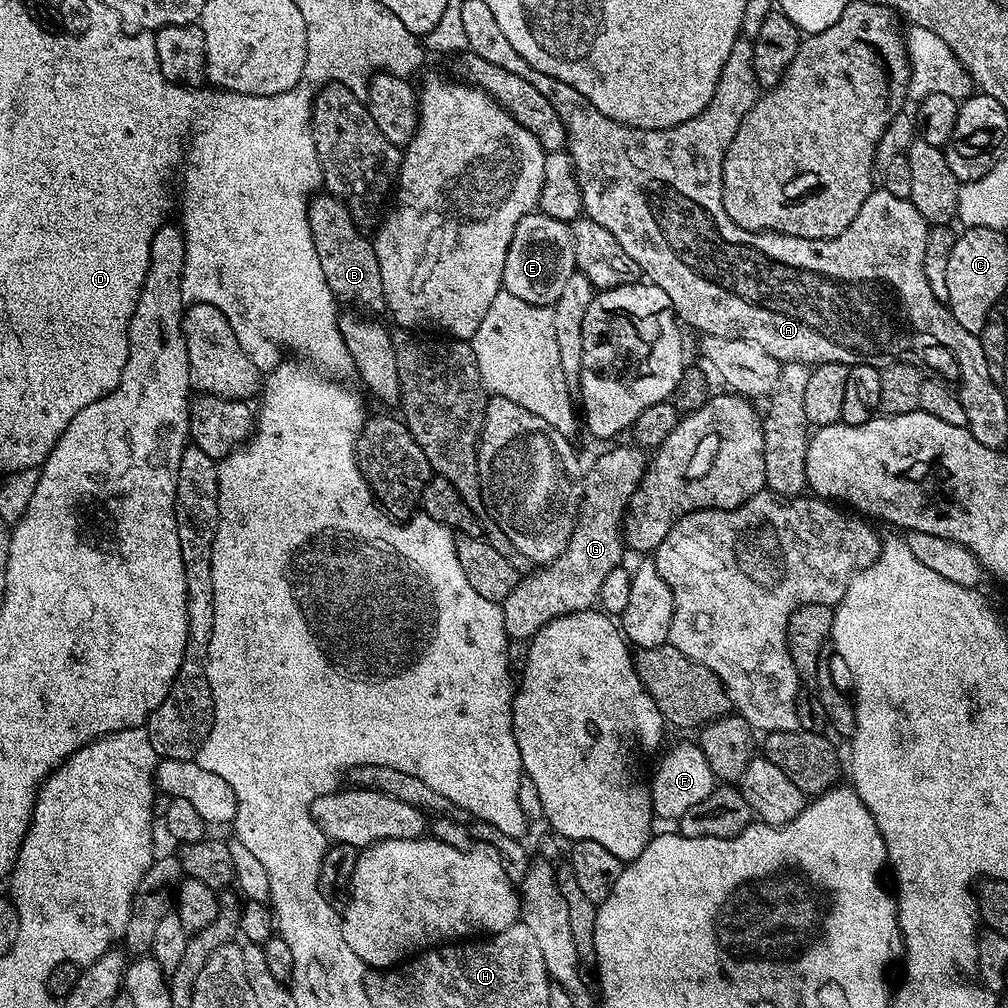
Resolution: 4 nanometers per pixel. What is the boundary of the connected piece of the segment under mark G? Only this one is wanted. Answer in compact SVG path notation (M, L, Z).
M631 447L612 448L602 453L592 465L587 465L580 510L562 554L550 563L521 575L514 590L510 590L502 601L504 632L509 641L531 641L546 622L554 622L554 618L562 618L566 614L589 611L599 601L606 574L621 567L623 560L620 559L626 553L622 535L624 513L642 482L649 461L645 449Z

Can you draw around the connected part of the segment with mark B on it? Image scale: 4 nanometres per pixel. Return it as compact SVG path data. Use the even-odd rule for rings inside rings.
M316 194L308 201L308 221L314 250L318 250L318 262L322 262L322 274L326 274L326 282L337 301L344 303L345 300L348 306L368 314L383 313L386 305L382 274L378 270L378 254L372 240L364 237L367 235L350 218L350 210L346 210L346 206L334 195Z

